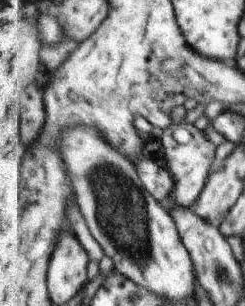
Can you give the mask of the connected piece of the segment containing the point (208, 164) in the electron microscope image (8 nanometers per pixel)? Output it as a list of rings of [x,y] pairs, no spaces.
[[[171,124],[170,127],[163,130],[163,134],[160,137],[162,139],[162,145],[164,148],[164,155],[167,165],[165,168],[171,172],[174,176],[174,190],[172,190],[171,198],[164,203],[164,206],[168,210],[172,208],[194,208],[195,204],[200,198],[200,194],[204,192],[204,188],[207,187],[208,179],[211,178],[210,168],[216,164],[216,159],[214,158],[214,152],[216,152],[216,147],[208,138],[204,130],[199,130],[193,124],[189,126],[191,133],[191,138],[182,144],[174,138],[174,132],[178,132],[179,125]]]

